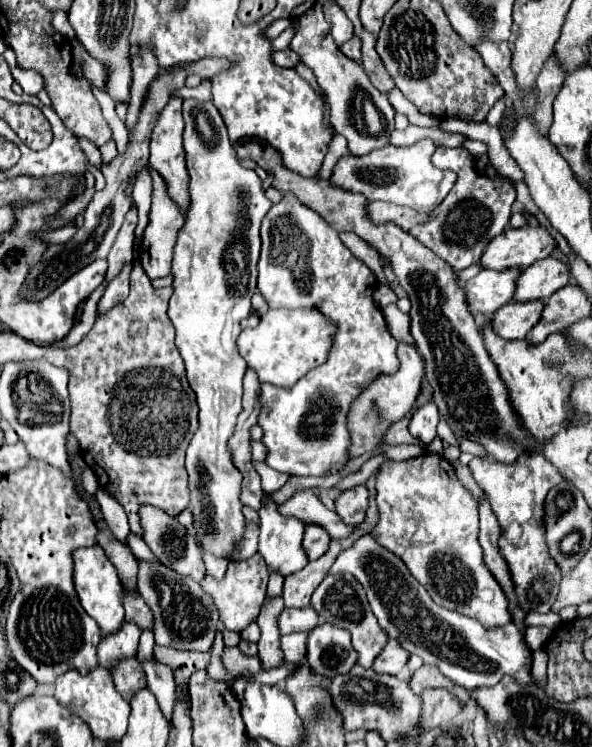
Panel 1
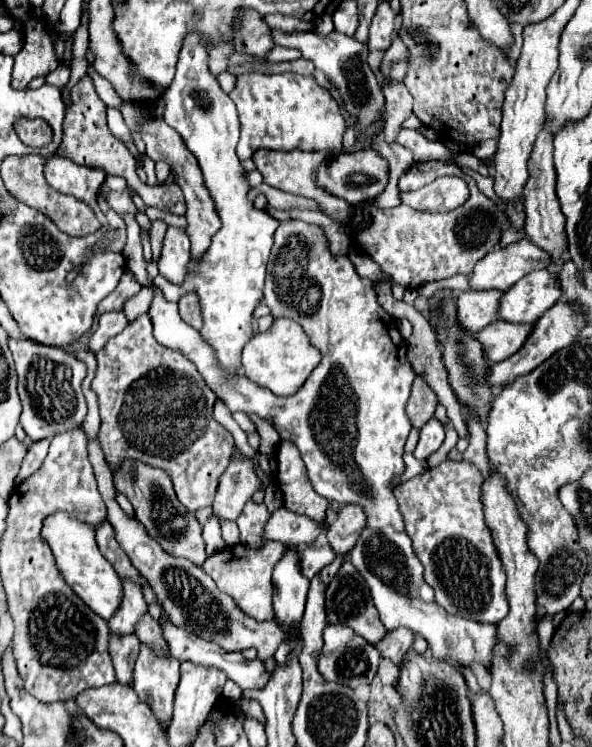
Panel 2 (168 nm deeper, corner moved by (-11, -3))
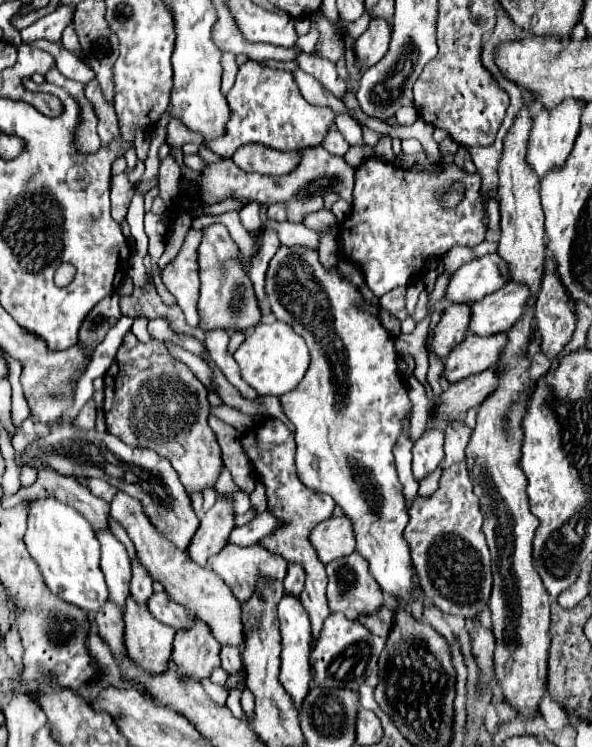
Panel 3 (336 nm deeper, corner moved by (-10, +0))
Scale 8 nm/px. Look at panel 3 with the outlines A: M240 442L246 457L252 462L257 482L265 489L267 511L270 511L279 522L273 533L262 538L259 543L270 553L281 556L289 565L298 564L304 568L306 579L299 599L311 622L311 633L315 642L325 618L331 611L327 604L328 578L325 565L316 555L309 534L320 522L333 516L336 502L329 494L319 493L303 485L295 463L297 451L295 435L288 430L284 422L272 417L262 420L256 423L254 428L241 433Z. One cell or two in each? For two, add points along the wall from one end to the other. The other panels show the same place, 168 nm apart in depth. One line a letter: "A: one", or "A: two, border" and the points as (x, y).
A: one

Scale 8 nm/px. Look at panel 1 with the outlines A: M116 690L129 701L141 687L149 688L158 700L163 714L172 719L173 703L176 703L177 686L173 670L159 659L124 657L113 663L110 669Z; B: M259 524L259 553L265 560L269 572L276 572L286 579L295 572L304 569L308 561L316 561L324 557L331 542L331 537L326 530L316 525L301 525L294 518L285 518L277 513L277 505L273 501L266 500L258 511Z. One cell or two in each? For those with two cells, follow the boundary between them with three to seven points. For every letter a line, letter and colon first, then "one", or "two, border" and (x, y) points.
A: two, border (139, 658), (139, 664), (143, 670), (147, 686)
B: two, border (305, 525), (300, 544), (309, 560)

